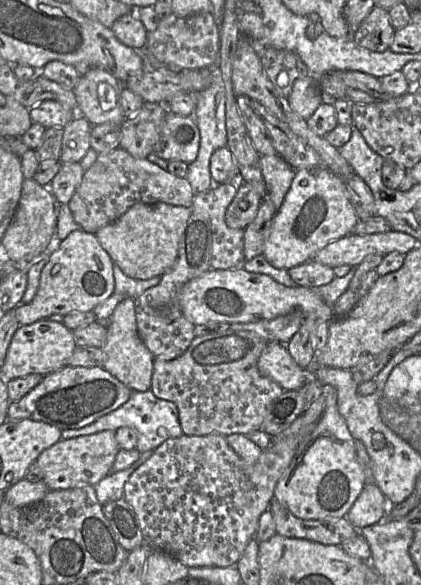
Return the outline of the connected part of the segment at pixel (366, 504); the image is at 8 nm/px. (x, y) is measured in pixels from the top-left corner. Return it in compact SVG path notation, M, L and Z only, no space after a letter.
M376 483L366 484L346 514L356 529L377 524L387 518L388 499Z

